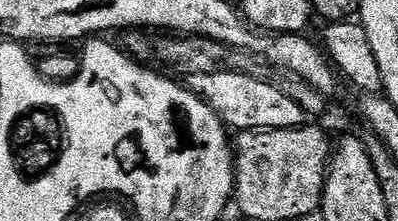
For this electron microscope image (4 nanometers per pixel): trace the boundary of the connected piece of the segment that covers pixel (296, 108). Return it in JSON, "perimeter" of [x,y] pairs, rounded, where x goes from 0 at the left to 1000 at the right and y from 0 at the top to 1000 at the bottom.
{"perimeter":[[[550,312],[503,339],[477,339],[472,389],[497,443],[518,471],[590,597],[611,593],[721,593],[736,575],[766,575],[774,557],[769,498],[751,475],[726,407],[696,394],[688,376],[666,376],[646,357],[638,330]]]}

